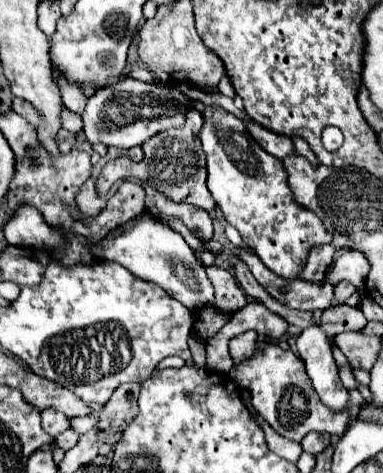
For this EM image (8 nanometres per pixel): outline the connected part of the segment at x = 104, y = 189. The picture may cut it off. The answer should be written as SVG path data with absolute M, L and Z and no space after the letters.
M188 109L184 127L160 131L160 135L154 135L142 145L144 159L140 163L134 163L128 157L118 157L114 161L108 161L96 181L98 195L106 195L112 183L118 179L140 179L142 183L156 187L156 191L164 193L168 199L176 203L190 203L204 211L212 211L216 203L206 187L206 155L198 139L200 127L202 127L202 115L196 109Z

